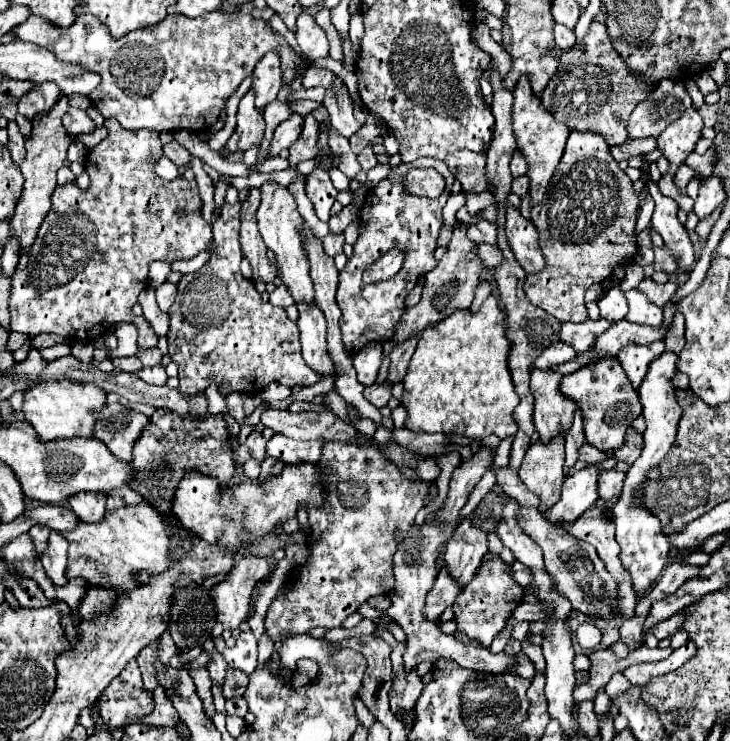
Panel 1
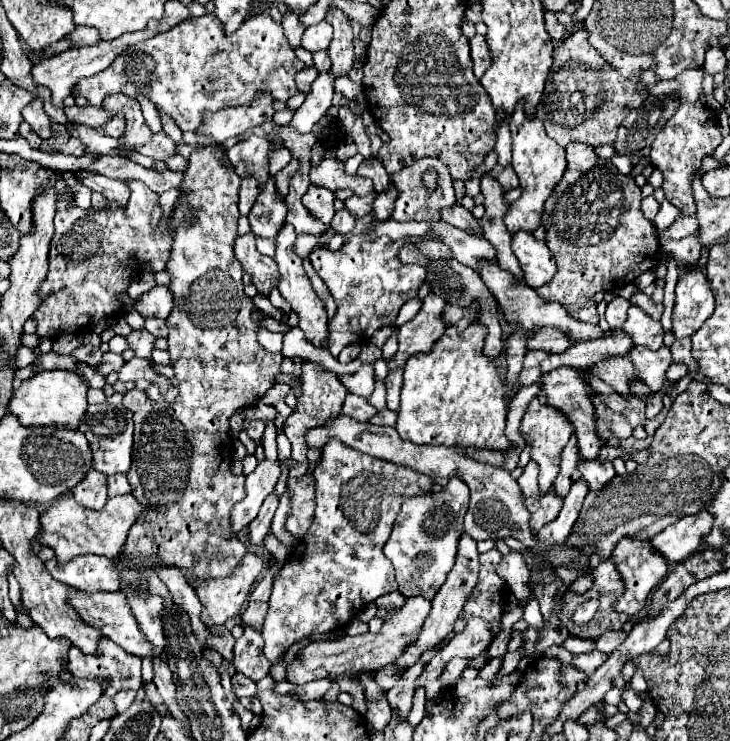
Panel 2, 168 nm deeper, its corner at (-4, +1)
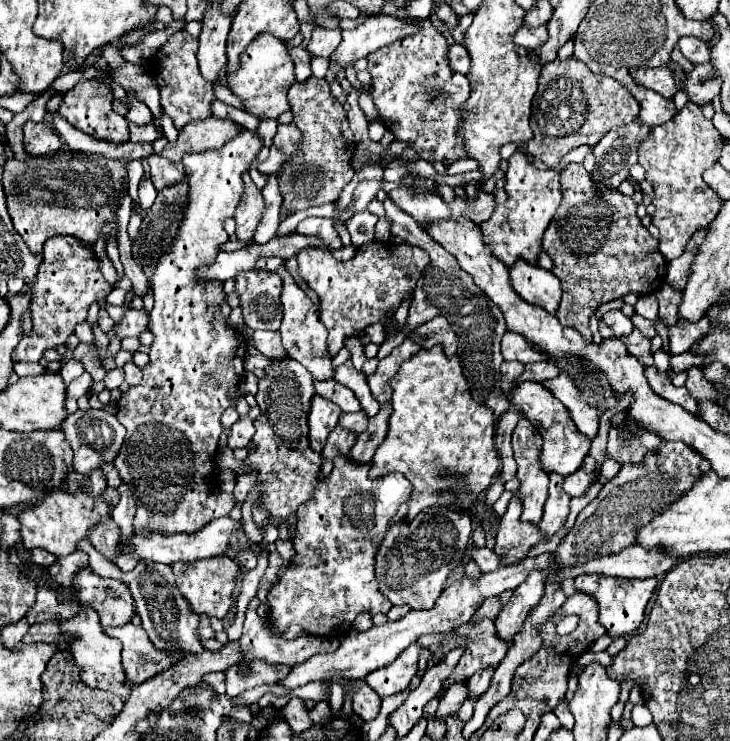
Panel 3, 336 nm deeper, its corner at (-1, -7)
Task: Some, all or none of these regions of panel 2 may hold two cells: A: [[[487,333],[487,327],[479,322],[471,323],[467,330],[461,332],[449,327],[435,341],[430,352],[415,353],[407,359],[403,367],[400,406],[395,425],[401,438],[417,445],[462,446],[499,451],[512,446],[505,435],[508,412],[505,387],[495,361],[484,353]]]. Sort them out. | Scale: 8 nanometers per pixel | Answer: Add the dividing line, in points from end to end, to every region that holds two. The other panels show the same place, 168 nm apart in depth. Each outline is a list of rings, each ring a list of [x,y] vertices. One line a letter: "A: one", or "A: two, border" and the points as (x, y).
A: one

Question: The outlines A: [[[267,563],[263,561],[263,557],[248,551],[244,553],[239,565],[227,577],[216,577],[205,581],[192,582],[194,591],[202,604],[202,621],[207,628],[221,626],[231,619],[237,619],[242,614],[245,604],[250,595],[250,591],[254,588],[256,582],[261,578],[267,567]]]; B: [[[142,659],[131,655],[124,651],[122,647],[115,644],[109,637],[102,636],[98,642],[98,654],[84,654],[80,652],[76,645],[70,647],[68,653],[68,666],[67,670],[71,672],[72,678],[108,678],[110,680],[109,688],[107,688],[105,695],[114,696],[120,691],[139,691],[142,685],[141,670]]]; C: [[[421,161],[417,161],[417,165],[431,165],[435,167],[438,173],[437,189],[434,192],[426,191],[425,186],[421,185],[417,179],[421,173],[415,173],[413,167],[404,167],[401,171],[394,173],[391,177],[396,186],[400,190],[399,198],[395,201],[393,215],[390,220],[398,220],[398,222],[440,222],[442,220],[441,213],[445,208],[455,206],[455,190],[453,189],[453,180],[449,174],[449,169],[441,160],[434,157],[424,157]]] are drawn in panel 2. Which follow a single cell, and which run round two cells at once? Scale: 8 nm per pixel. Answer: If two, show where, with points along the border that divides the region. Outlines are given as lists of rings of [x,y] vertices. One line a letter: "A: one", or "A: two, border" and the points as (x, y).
A: one
B: one
C: one

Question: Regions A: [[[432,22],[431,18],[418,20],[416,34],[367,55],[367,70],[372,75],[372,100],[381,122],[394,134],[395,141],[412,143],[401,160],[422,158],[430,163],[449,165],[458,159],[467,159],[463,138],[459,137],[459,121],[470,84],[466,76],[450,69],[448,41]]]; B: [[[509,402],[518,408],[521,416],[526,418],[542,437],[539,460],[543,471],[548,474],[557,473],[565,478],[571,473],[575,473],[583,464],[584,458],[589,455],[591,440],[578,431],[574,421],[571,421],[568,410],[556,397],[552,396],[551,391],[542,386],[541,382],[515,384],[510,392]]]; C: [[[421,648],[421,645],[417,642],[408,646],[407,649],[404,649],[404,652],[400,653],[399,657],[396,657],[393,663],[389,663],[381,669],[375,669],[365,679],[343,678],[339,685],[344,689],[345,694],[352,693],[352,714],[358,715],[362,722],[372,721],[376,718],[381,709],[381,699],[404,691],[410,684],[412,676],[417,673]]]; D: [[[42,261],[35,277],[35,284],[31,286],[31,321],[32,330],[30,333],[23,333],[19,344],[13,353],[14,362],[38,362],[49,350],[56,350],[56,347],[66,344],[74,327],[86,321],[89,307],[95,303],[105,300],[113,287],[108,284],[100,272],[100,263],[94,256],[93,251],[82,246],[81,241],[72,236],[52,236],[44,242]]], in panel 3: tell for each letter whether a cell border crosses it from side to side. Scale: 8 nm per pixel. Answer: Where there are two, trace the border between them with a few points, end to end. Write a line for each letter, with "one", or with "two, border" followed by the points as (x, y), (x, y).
A: one
B: one
C: two, border (365, 679), (365, 682), (381, 698)
D: one

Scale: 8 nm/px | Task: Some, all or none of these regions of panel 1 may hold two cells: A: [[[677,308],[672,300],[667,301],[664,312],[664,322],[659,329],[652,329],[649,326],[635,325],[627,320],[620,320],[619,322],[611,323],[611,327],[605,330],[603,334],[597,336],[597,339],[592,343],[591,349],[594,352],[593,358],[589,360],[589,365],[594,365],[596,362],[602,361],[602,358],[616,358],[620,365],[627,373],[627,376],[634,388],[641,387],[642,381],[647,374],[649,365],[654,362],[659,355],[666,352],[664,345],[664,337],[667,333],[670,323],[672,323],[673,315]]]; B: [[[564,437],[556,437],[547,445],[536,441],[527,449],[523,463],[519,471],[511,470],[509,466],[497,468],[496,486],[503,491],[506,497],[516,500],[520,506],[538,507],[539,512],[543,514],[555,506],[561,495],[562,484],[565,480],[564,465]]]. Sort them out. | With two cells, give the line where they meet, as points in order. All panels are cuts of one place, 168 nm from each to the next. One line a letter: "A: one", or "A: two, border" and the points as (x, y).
A: two, border (663, 340), (657, 339), (645, 344), (628, 344), (617, 357)
B: two, border (518, 471), (522, 483), (539, 500), (538, 506)

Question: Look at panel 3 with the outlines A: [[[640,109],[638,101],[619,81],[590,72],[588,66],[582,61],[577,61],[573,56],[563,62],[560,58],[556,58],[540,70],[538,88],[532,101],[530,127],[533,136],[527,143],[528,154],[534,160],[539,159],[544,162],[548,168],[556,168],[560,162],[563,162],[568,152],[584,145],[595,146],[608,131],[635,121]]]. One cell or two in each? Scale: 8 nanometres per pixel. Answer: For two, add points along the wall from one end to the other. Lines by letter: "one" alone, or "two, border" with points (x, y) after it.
A: one

